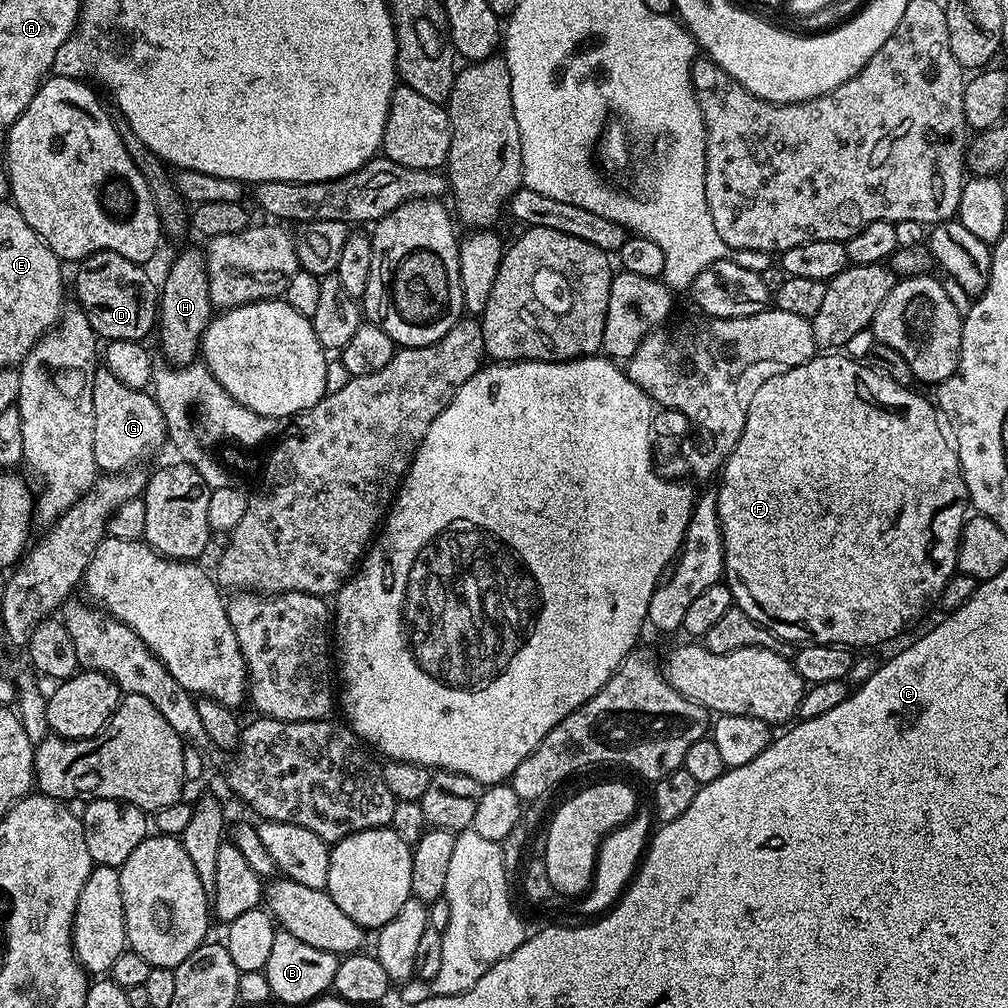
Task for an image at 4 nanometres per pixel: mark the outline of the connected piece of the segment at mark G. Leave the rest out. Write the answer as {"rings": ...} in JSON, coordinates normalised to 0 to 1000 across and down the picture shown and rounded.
{"rings":[[[106,363],[96,364],[91,373],[93,391],[93,458],[100,469],[134,465],[142,452],[165,440],[161,407],[152,390],[123,381]]]}

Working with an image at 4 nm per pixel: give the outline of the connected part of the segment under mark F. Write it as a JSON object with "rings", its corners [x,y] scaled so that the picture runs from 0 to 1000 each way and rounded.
{"rings":[[[811,351],[799,361],[793,361],[787,365],[770,367],[767,373],[762,373],[746,389],[746,394],[741,394],[740,408],[738,411],[738,426],[728,442],[728,446],[722,451],[721,456],[716,461],[713,469],[714,484],[709,485],[710,489],[710,509],[714,515],[714,525],[718,535],[718,569],[722,583],[726,586],[726,597],[735,607],[739,607],[748,617],[752,617],[757,623],[762,623],[778,635],[787,637],[805,637],[808,639],[832,639],[840,641],[842,644],[857,643],[860,639],[873,639],[876,635],[881,635],[884,631],[889,631],[900,619],[905,619],[921,603],[921,598],[928,596],[933,590],[933,586],[938,581],[938,577],[949,566],[948,545],[952,542],[952,527],[956,525],[956,517],[962,508],[962,497],[960,494],[960,483],[956,477],[956,471],[952,468],[952,456],[948,452],[948,446],[926,398],[917,393],[912,393],[909,389],[904,389],[904,384],[887,379],[883,375],[873,372],[867,368],[860,360],[852,356],[845,356],[840,351]]]}

